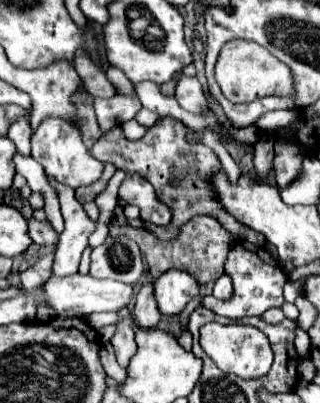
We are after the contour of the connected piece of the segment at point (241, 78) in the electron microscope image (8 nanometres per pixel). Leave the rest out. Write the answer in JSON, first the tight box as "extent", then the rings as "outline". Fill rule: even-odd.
{"extent":[215,42,293,102],"outline":[[[241,42],[237,46],[223,46],[217,66],[215,66],[215,78],[221,86],[223,96],[229,102],[249,102],[263,96],[292,96],[293,74],[291,69],[283,62],[279,62],[275,56],[271,56],[269,50],[263,50],[263,46],[255,42]]]}

